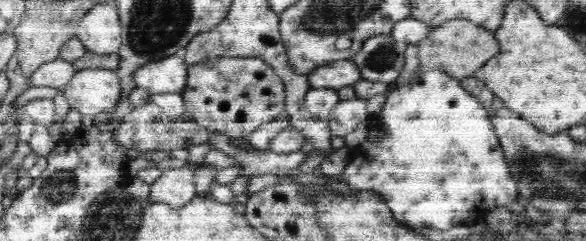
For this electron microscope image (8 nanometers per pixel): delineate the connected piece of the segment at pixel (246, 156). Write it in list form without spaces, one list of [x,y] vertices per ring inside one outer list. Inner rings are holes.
[[[214,133],[207,143],[211,149],[218,149],[226,153],[228,157],[234,157],[241,167],[241,175],[248,178],[254,175],[274,174],[286,176],[292,169],[296,169],[309,154],[303,154],[300,150],[290,153],[274,153],[268,150],[246,150],[242,146],[234,146],[232,138],[224,134]]]

